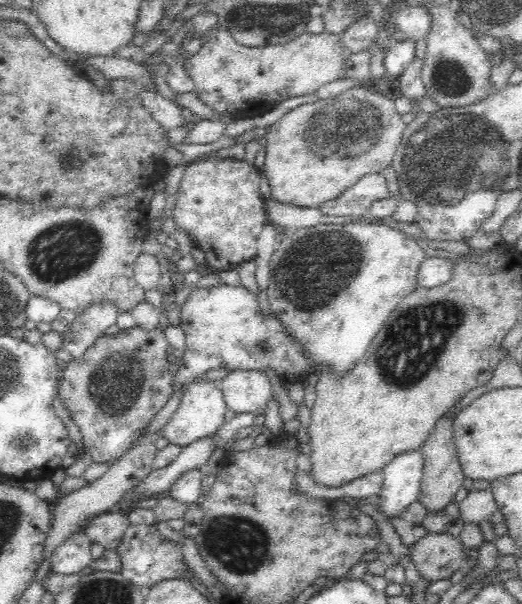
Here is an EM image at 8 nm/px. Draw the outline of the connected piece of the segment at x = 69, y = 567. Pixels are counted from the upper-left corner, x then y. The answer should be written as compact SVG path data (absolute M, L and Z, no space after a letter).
M83 532L73 533L64 540L50 556L51 569L59 574L85 572L93 561L91 557L92 542Z

